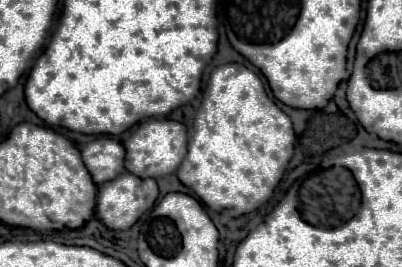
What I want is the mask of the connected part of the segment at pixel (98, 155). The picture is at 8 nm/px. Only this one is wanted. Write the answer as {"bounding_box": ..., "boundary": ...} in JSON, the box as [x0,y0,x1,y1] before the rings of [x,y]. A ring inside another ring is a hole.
{"bounding_box":[81,136,125,184],"boundary":[[[99,136],[99,138],[91,140],[81,150],[81,158],[95,184],[103,184],[125,170],[123,168],[125,150],[123,150],[121,142],[107,138],[107,136]],[[117,162],[119,162],[119,170],[117,170]]]}

